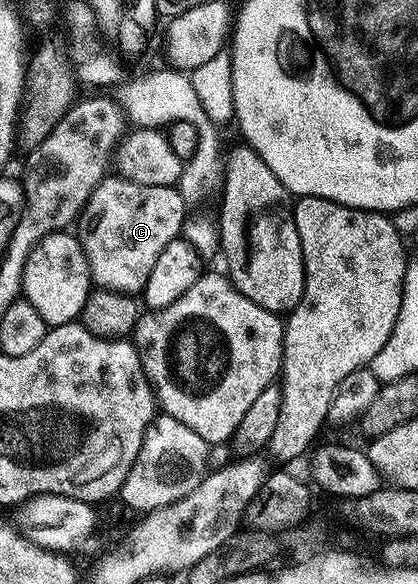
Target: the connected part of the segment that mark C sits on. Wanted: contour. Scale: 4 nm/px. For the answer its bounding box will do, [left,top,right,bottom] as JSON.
[80,175,188,294]

